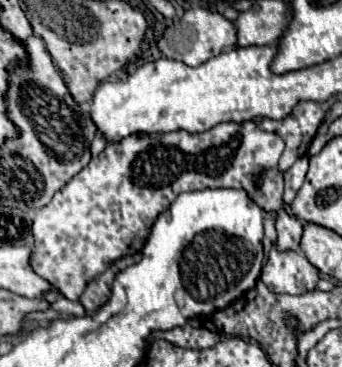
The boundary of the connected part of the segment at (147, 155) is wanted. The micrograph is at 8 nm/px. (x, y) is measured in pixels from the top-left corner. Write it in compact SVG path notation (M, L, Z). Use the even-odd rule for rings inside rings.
M254 121L242 123L220 123L204 133L134 133L132 137L124 137L124 141L112 141L106 149L92 157L92 161L72 177L64 189L60 189L48 205L44 205L34 219L32 235L34 235L34 255L32 267L38 275L48 279L64 297L70 301L78 301L80 293L84 293L84 285L88 281L100 277L112 261L138 253L156 221L156 217L166 211L172 201L184 191L200 191L200 189L244 189L248 197L260 205L266 213L276 213L276 231L278 231L278 249L300 251L302 237L302 221L290 217L284 209L282 201L282 171L278 169L278 159L284 151L284 141L276 133L262 131Z

